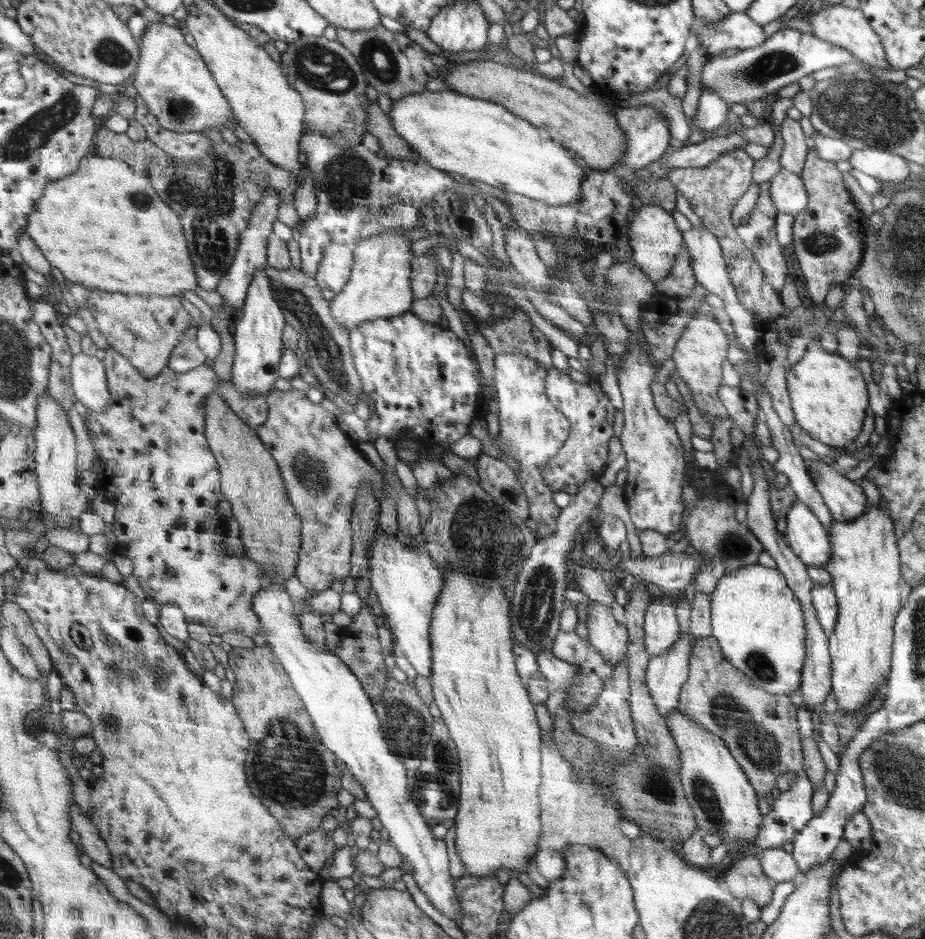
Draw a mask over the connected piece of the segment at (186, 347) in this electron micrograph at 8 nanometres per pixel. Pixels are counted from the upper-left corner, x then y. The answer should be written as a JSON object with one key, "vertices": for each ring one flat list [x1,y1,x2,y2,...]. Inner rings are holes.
{"vertices":[[203,320,195,327,192,327,189,336,186,338,179,348,176,348,175,354,172,356,170,368,176,370,178,374,186,374,190,370,196,370,206,364,208,356,200,349,200,344,196,338,198,330,200,330]]}

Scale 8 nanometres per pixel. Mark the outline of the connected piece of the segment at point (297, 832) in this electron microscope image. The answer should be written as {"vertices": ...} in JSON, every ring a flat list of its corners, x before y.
{"vertices":[[268,645,254,648,235,647,230,652,230,660,232,660,232,669,234,669,237,676,237,681,234,683,235,695,233,702,238,708,240,716,243,718,248,734,252,734,252,750,248,750,248,778,252,778,252,794,256,794,258,798,264,798,264,802,268,802,268,810,280,821,280,826,283,826,284,833,292,840,298,840,306,834,312,833,314,830,320,830,324,826,324,818,328,818,332,814,332,810,340,807,339,790,344,790,343,776,344,767,340,758,328,750,323,744,320,744,319,733,316,734,314,726,312,726,311,717,307,712,306,704,299,698,298,692,295,691,294,684,291,682,287,671,283,669,283,663,276,657,274,651]]}

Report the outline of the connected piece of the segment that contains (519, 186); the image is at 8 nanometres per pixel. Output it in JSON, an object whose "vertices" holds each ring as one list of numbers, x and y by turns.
{"vertices":[[454,91,412,94,393,102,388,115,394,131,411,149,432,168,456,172,469,179,476,179,507,192,524,194,532,200,540,200,551,206,569,206,580,202,582,186,591,173,572,152,562,144,551,140,541,128,519,118,499,103,468,97]]}

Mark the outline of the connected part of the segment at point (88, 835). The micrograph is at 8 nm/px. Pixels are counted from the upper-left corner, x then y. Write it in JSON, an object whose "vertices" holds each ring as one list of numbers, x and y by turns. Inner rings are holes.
{"vertices":[[75,804,72,806,72,817,74,817,75,830,81,835,81,846,84,852,90,856,94,862,100,861,108,868,114,868,114,855,110,845,106,843,100,829,92,819,82,815,82,806]]}

